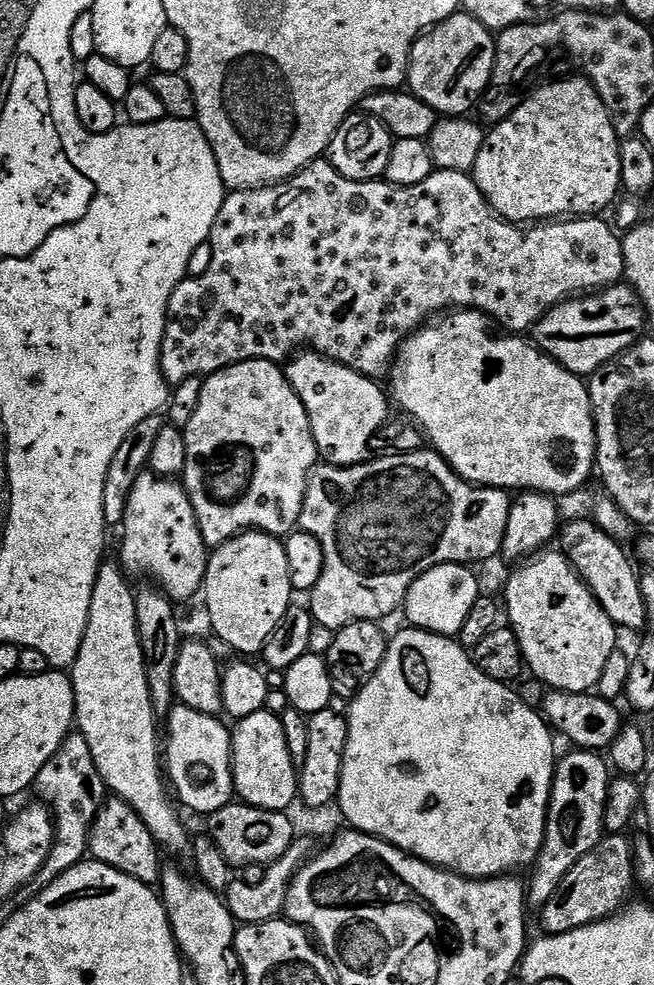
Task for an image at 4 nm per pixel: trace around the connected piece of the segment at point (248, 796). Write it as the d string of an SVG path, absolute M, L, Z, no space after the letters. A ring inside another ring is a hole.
M279 715L248 716L239 721L238 727L232 732L232 767L236 778L238 796L245 804L252 804L267 812L288 812L292 803L298 800L298 766L292 760L290 746L286 742L284 721Z

